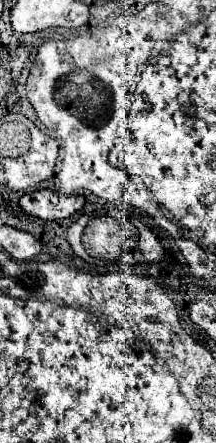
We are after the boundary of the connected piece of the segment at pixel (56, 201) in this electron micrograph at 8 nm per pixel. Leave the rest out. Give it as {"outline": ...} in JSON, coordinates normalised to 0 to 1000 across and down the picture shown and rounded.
{"outline":[[[153,431],[116,436],[88,449],[88,463],[116,481],[181,494],[301,494],[375,476],[394,449],[366,440],[264,440],[245,431]]]}

